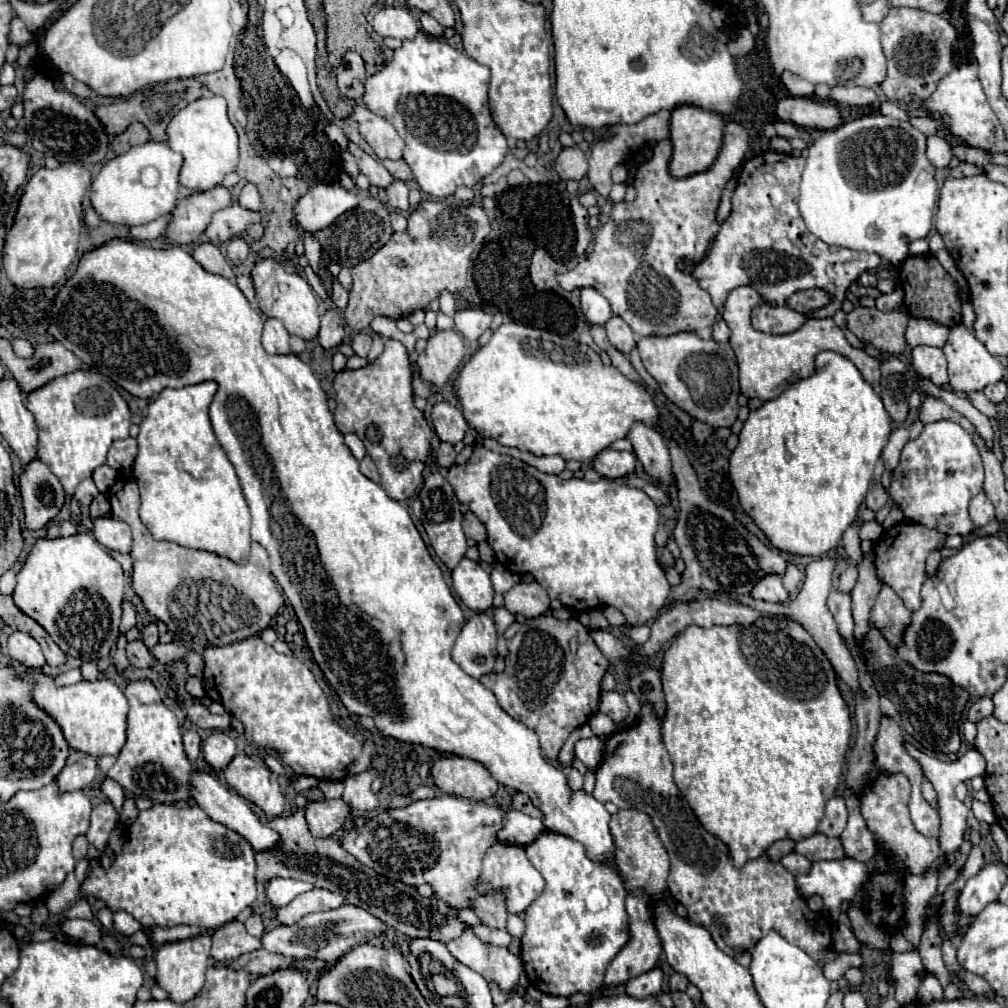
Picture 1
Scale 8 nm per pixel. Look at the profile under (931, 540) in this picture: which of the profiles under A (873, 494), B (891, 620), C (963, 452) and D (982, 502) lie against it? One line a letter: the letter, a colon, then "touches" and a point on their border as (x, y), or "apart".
A: apart
B: touches (898, 596)
C: touches (928, 527)
D: apart

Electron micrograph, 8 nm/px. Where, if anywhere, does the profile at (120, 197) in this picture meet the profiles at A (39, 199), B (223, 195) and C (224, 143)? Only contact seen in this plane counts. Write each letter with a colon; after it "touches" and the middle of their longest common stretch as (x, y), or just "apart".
A: touches (90, 185)
B: touches (176, 203)
C: touches (181, 164)

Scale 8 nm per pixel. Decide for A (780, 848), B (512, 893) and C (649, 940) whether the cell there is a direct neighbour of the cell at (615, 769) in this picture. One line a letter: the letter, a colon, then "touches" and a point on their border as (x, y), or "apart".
A: touches (771, 859)
B: apart
C: touches (659, 839)

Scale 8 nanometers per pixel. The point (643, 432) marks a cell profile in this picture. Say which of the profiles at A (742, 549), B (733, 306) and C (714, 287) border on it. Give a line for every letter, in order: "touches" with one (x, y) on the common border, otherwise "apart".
A: touches (670, 461)
B: apart
C: apart

